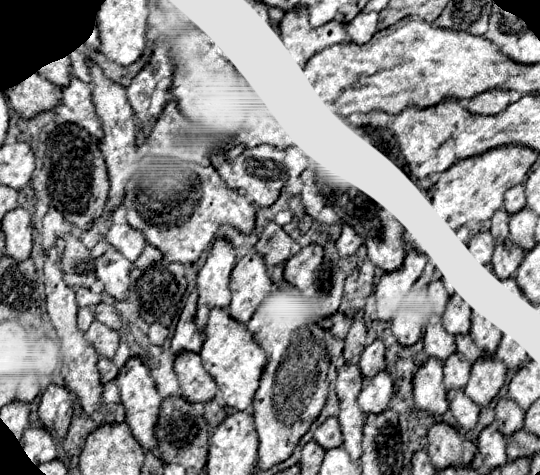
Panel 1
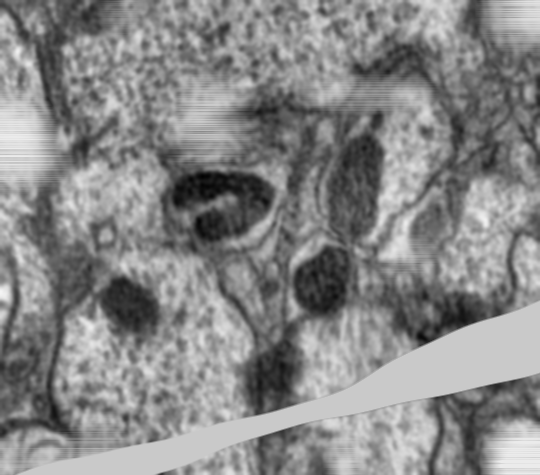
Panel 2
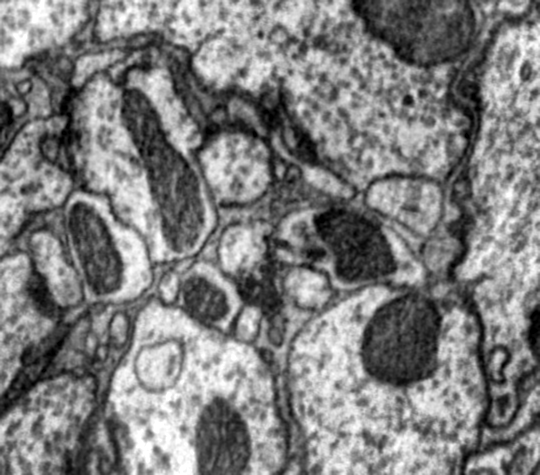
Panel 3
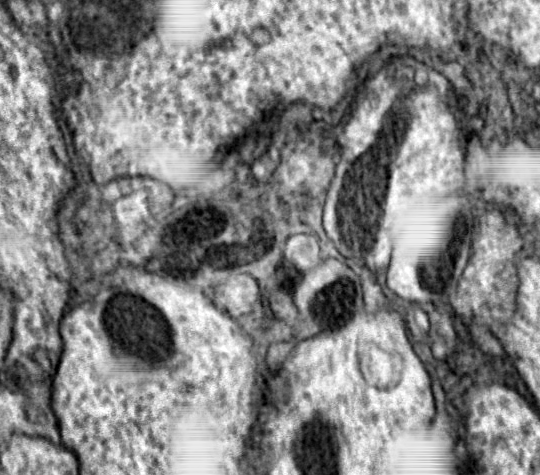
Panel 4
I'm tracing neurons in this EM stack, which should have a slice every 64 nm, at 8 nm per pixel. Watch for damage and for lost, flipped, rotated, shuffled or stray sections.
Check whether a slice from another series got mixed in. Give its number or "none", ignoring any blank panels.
1

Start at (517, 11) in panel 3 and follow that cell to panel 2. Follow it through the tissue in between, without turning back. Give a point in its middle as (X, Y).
(34, 20)

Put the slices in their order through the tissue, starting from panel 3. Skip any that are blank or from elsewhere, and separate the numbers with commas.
3, 4, 2

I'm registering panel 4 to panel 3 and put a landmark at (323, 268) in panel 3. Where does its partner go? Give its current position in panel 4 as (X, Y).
(216, 268)

